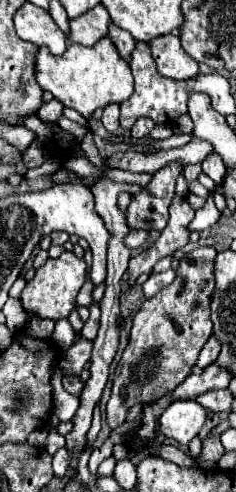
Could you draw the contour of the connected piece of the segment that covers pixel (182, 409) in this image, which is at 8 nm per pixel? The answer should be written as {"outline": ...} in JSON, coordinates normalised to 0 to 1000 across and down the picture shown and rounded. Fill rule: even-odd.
{"outline":[[[831,813],[737,817],[678,850],[678,878],[712,894],[797,902],[864,866],[890,833],[847,825]]]}

